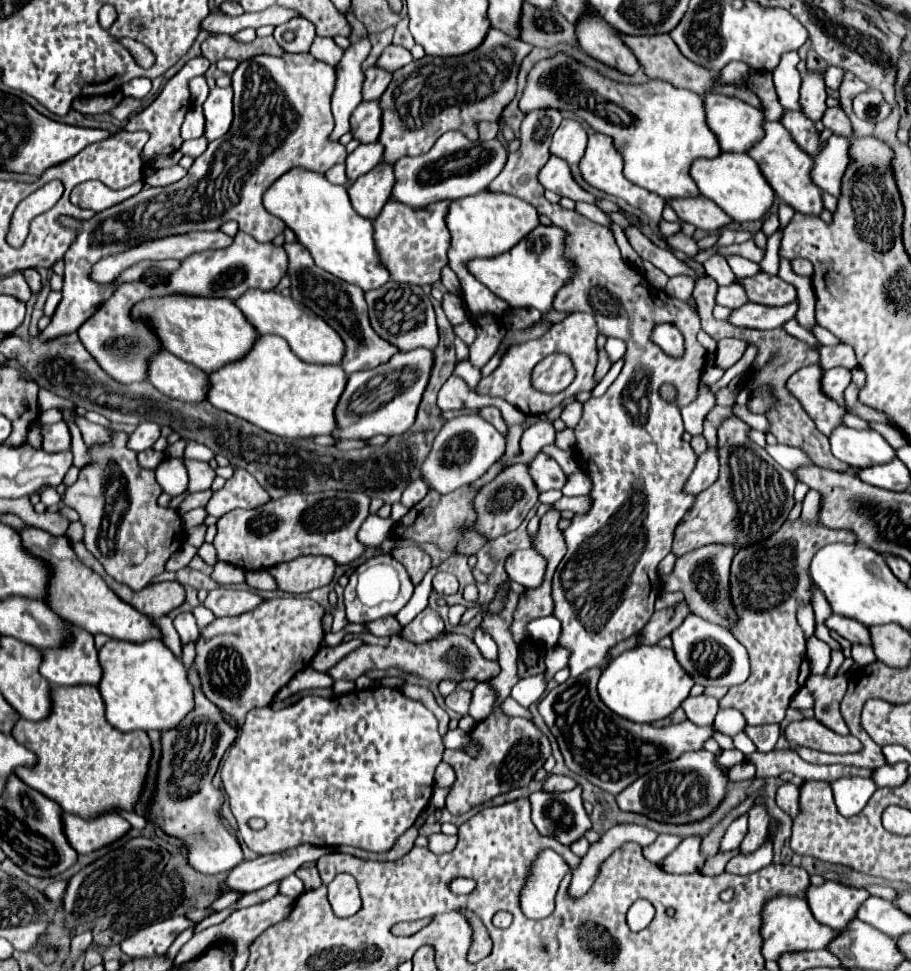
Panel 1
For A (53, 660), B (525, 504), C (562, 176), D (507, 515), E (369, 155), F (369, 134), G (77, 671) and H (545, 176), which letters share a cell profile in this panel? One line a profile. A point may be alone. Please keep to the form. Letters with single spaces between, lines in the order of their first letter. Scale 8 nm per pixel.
A G
B D
C H
E
F

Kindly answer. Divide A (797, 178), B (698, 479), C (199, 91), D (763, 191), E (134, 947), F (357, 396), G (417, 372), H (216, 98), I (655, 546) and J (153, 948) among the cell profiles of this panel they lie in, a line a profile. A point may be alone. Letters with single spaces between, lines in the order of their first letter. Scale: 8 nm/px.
A
B
C
D
E J
F G
H
I

